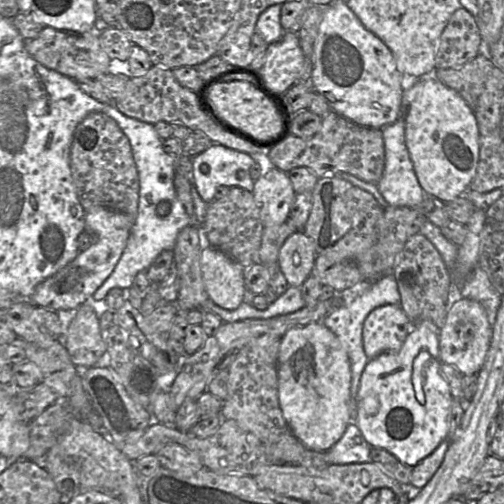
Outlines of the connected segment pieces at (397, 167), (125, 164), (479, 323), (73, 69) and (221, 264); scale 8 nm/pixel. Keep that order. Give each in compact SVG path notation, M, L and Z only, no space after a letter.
M404 97L402 101L401 115L399 118L381 130L385 150L385 167L379 182L374 185L346 172L337 172L335 176L369 192L383 208L386 208L389 205L393 207L421 208L421 204L424 201L426 194L419 184L405 142Z
M91 112L76 126L70 144L70 169L85 211L92 207L106 207L135 220L139 177L129 140L114 119L101 112Z
M463 297L454 302L440 330L442 363L456 366L465 376L478 374L490 348L492 331L493 326L488 321L484 307L478 301Z
M44 27L35 39L25 40L25 48L30 56L46 68L75 81L96 80L100 75L110 73L111 59L103 50L95 31L77 34Z
M204 242L201 271L209 298L219 307L235 310L243 302L244 267L218 248Z

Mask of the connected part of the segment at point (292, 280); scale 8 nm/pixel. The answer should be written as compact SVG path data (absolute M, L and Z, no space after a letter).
M303 231L292 233L282 244L277 262L289 286L301 287L314 267L312 240Z

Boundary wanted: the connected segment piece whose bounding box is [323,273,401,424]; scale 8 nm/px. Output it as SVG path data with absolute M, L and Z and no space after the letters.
M393 273L382 276L375 281L364 293L355 298L349 306L338 307L327 314L323 323L336 334L345 348L352 370L351 382L351 400L350 400L350 423L357 424L357 395L360 386L363 371L370 360L364 350L363 344L363 327L367 316L376 308L385 305L401 305L401 295L398 289L397 281Z

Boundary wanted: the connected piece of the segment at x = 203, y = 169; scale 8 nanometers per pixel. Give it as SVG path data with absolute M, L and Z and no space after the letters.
M211 144L206 150L192 158L195 187L207 204L214 200L218 186L241 187L253 191L250 177L253 157L220 144Z

